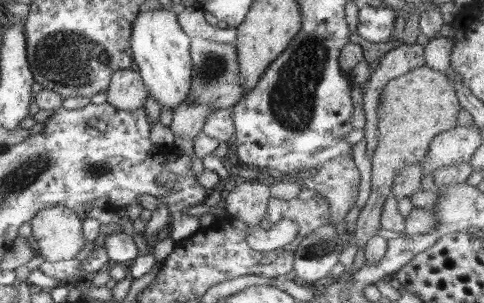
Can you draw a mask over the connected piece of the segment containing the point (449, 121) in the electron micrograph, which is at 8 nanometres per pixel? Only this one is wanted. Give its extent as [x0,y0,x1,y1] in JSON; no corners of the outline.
[354,65,460,250]

